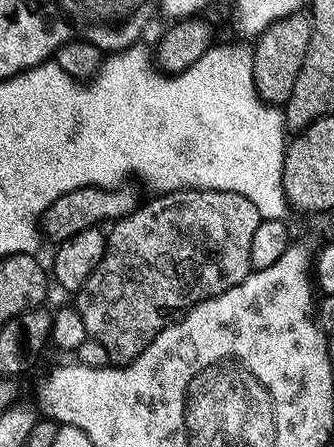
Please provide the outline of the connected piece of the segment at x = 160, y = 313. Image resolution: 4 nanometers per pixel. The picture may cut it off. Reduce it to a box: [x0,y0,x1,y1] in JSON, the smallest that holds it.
[73,188,261,366]

